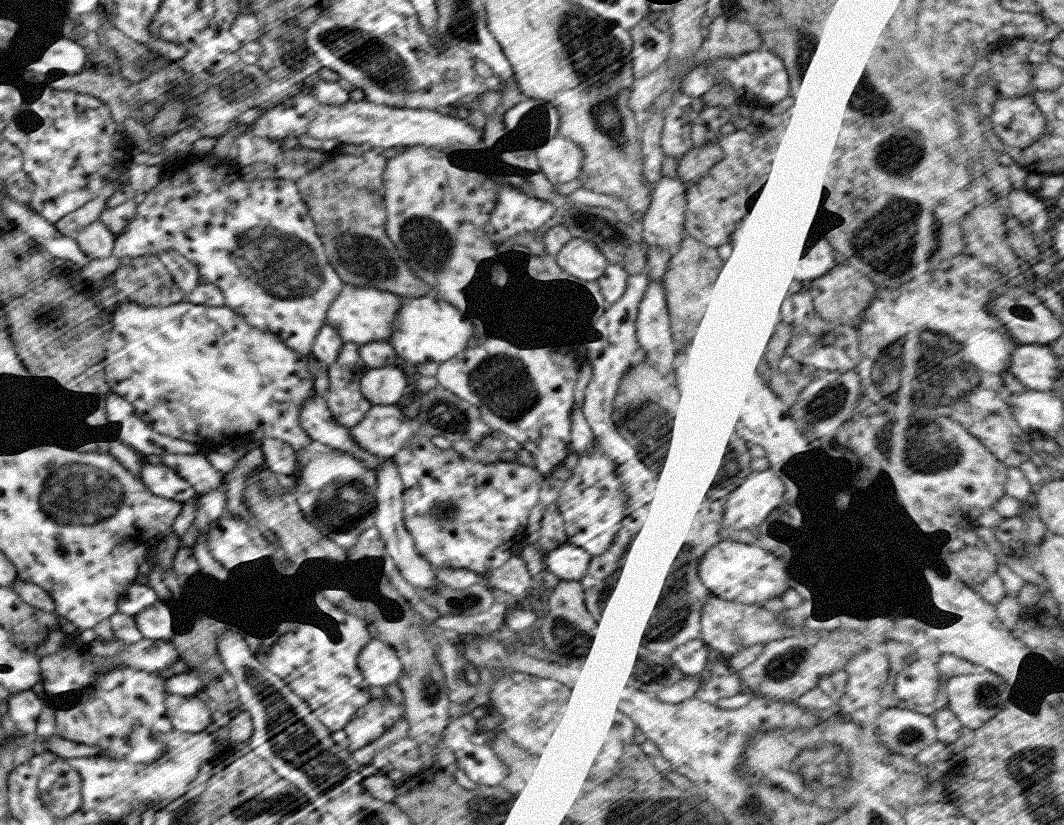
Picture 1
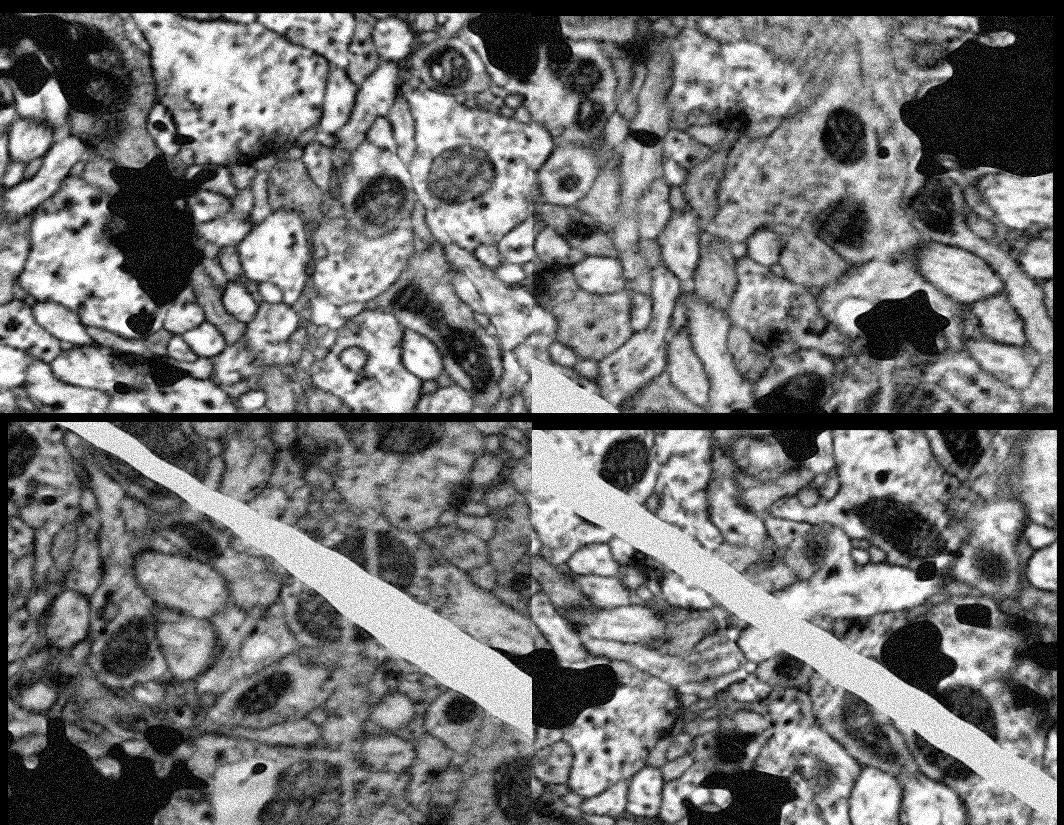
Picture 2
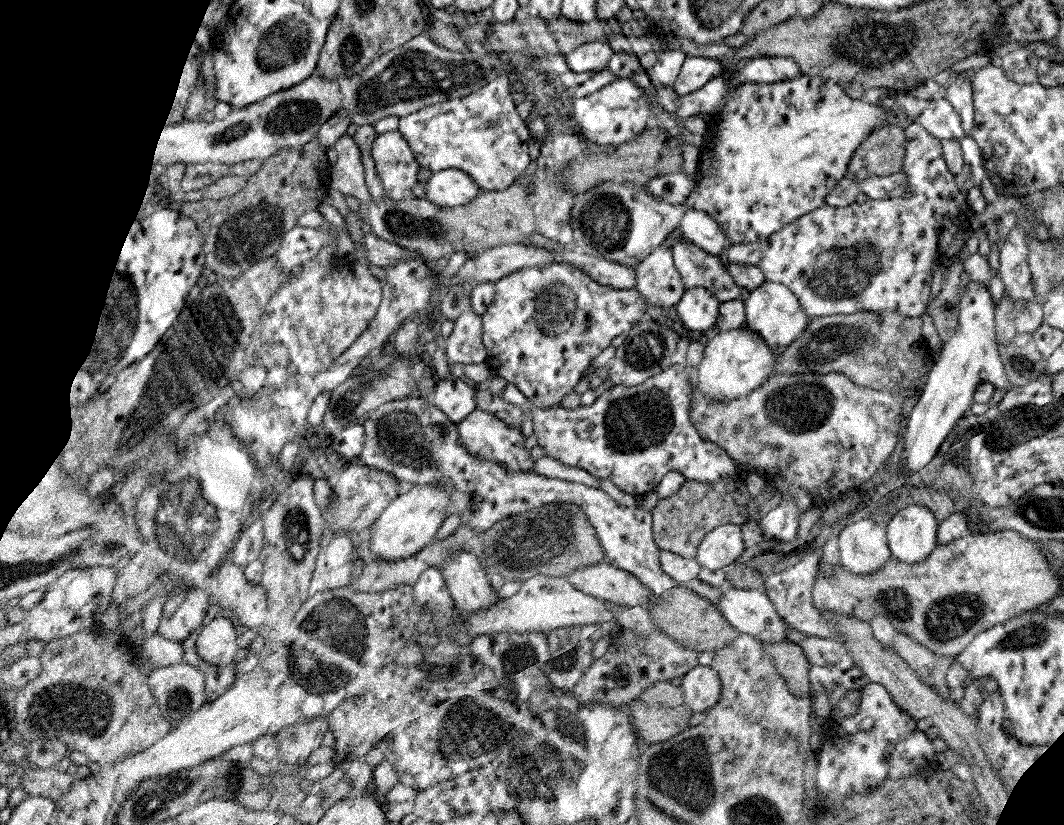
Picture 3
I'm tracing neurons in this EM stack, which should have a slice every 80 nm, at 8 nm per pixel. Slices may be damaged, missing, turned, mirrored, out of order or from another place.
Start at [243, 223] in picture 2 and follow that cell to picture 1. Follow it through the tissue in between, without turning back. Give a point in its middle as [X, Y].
[75, 523]

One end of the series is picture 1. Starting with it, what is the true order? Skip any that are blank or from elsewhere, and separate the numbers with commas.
1, 3, 2

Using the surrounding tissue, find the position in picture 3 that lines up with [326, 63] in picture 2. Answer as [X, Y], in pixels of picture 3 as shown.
[749, 239]

